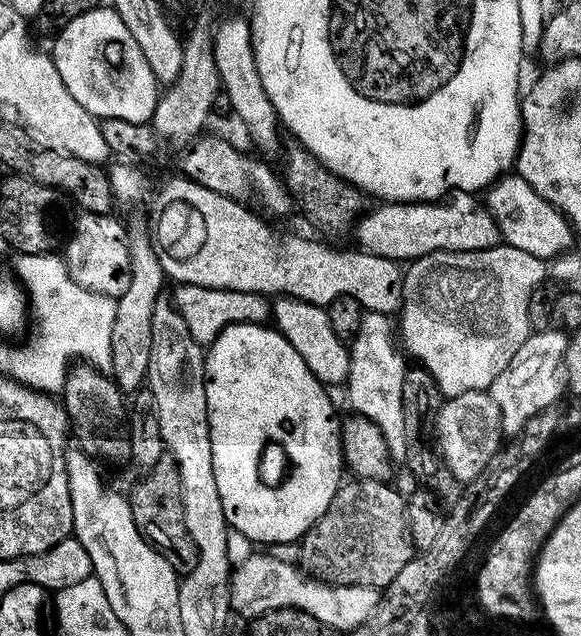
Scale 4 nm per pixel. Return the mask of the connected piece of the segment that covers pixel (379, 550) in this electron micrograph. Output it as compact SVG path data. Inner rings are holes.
M360 478L342 481L335 492L327 512L311 524L311 528L299 539L299 566L310 578L319 582L328 582L330 586L375 586L384 588L399 575L403 566L415 555L411 532L407 528L405 511L405 494L395 487L388 486L387 481L378 478Z

